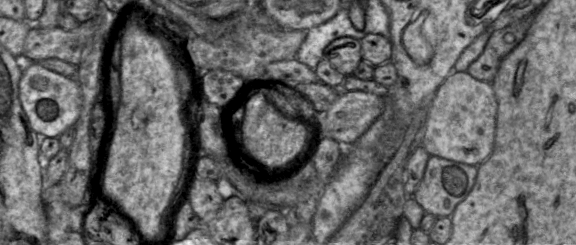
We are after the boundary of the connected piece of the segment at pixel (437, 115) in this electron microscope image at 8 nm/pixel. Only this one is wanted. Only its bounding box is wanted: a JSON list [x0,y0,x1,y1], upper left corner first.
[421,71,497,165]

